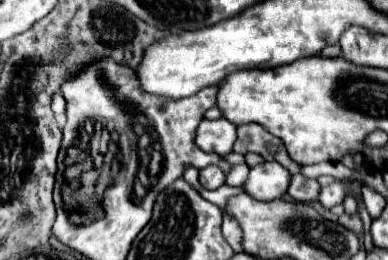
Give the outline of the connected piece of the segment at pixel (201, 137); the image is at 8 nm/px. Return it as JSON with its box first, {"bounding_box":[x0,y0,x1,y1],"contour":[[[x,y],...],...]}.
{"bounding_box":[195,119,237,155],"contour":[[[203,119],[195,133],[195,145],[205,153],[227,155],[233,151],[233,143],[237,139],[237,127],[227,119]]]}

